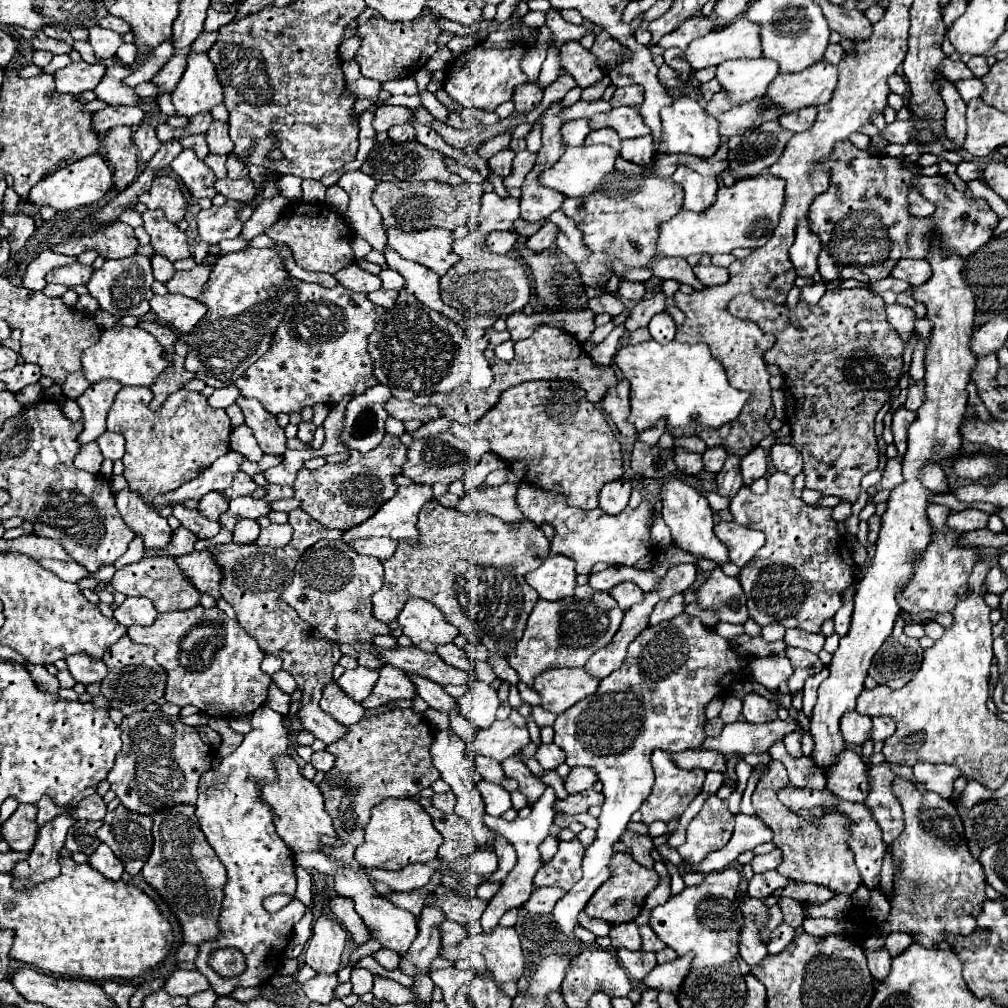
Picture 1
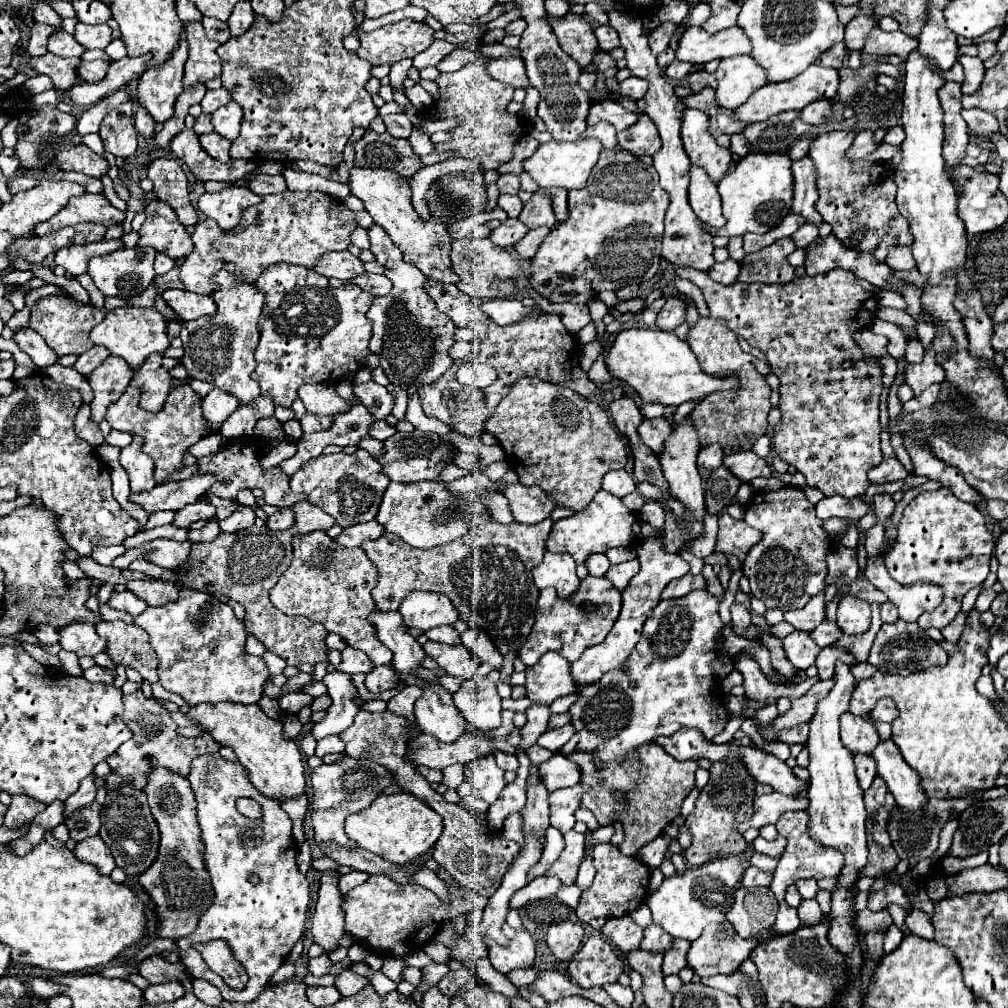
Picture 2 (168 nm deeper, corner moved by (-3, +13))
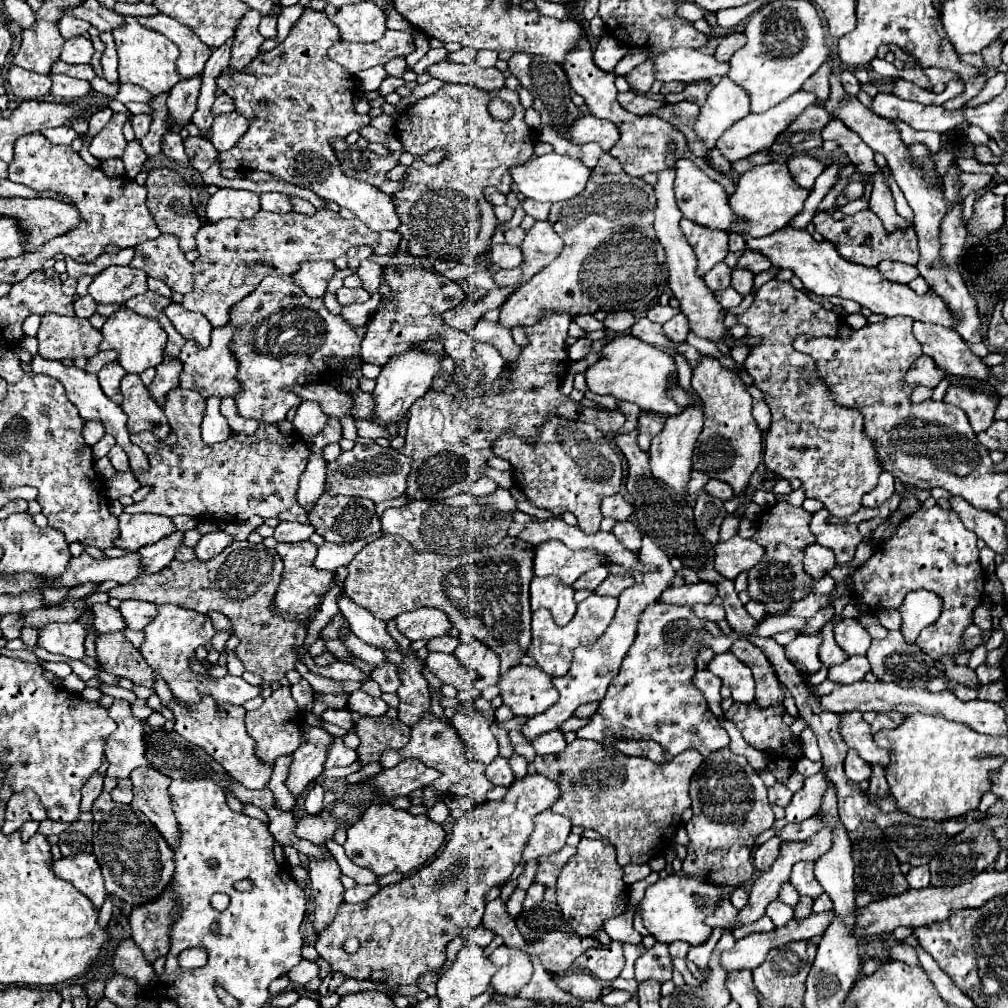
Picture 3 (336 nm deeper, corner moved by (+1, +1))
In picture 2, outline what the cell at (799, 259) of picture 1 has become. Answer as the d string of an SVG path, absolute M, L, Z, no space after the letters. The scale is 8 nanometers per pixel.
M806 156L798 162L794 162L792 174L794 174L792 214L802 216L806 222L812 222L814 226L820 226L822 218L820 218L820 214L816 214L818 188L816 188L816 170L814 170L812 160Z

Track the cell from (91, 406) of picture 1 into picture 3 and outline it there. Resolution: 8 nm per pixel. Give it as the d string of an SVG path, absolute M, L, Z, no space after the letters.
M110 362L108 366L104 366L100 372L98 372L98 378L100 378L100 388L104 390L104 394L114 400L116 404L122 402L122 394L120 394L120 380L124 378L126 370L118 364L118 362Z

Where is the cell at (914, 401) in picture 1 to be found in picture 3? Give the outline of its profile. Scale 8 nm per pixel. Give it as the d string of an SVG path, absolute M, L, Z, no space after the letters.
M920 356L912 368L906 374L906 382L908 384L916 384L916 386L928 386L928 388L936 388L936 384L944 378L944 370L938 370L936 362L928 356Z

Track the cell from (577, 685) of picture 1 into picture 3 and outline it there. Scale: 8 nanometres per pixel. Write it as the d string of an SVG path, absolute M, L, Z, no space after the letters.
M512 666L512 670L500 674L498 688L502 702L514 712L514 716L532 718L558 700L552 676L542 672L540 666Z

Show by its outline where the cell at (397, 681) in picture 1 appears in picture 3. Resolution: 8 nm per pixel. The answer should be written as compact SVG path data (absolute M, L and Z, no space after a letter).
M356 690L356 692L352 692L346 708L350 712L362 714L362 716L384 716L388 710L388 704L382 698L372 698L370 694Z

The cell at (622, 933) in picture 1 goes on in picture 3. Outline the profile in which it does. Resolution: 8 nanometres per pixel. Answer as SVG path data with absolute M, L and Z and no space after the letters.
M612 942L610 946L586 950L576 962L572 962L572 970L584 970L598 980L614 980L620 976L624 968L622 942Z

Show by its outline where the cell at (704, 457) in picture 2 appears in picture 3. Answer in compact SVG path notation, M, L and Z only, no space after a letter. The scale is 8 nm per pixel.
M692 470L692 474L690 474L690 482L688 482L688 486L686 486L686 494L698 494L698 492L702 492L702 488L706 486L708 480L710 480L708 474Z

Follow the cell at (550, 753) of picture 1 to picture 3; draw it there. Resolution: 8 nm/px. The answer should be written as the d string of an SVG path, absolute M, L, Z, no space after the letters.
M550 730L548 734L540 734L540 738L534 738L532 746L534 746L536 754L546 756L546 754L562 752L566 748L566 740L560 730Z

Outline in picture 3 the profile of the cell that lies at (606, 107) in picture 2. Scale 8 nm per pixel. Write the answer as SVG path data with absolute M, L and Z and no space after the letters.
M582 116L568 128L568 140L572 144L598 142L604 152L608 152L618 138L620 138L618 128L612 122L594 116Z

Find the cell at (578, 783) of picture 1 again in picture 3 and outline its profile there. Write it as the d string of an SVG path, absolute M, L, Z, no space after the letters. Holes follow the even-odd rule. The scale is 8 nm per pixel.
M542 774L524 776L524 778L520 778L520 780L514 780L514 782L510 784L510 788L508 788L508 792L504 794L502 800L496 800L496 802L488 800L488 802L484 802L484 804L474 806L470 812L466 812L466 814L454 824L452 836L450 836L446 848L442 850L442 854L440 854L432 864L428 864L428 866L420 868L418 872L414 872L412 876L408 876L408 878L412 878L412 880L402 880L402 882L398 882L398 884L388 884L388 886L384 886L376 896L372 896L368 902L362 902L362 904L348 904L348 902L342 902L340 908L338 908L338 912L336 912L336 918L332 920L332 924L330 924L328 928L324 928L324 930L318 934L316 944L314 944L316 950L318 950L318 954L320 954L320 958L324 958L324 960L330 964L330 972L332 972L332 974L334 974L334 972L340 972L340 974L344 974L346 978L356 978L356 980L382 982L382 984L386 986L386 992L384 992L384 994L394 996L396 990L398 990L400 986L418 984L418 978L420 978L422 974L440 968L440 966L446 962L446 944L448 944L454 936L458 936L460 930L464 930L464 928L476 928L476 926L482 922L482 914L484 914L484 894L486 894L490 888L494 888L494 886L498 886L498 884L504 884L504 882L510 878L512 870L514 870L516 864L520 862L524 844L526 844L526 840L528 840L528 836L530 836L532 828L534 828L534 826L532 826L534 816L540 814L540 812L544 812L546 808L550 808L552 802L556 802L558 794L560 794L560 786L558 786L556 782L552 782L552 780L548 780L548 778L542 776ZM348 936L356 936L356 938L360 940L360 948L358 948L356 954L346 954L346 952L342 950L342 942L344 942Z

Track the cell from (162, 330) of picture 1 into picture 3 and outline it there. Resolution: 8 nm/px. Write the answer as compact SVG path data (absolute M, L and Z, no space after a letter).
M166 358L158 368L156 368L156 378L154 382L148 386L148 392L152 396L152 400L158 402L158 406L164 406L166 402L166 394L174 388L178 388L178 376L180 376L180 360L172 360Z

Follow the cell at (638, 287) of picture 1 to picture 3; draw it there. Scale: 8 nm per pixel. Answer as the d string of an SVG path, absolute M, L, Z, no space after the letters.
M612 312L604 318L604 332L610 332L610 334L622 334L622 332L628 332L634 324L634 316L630 312Z

